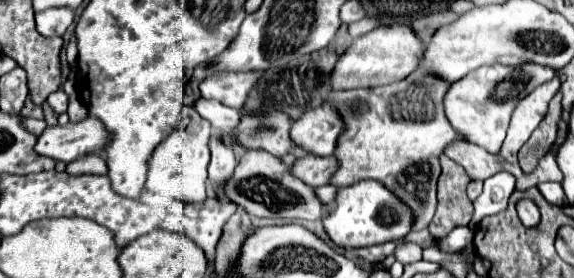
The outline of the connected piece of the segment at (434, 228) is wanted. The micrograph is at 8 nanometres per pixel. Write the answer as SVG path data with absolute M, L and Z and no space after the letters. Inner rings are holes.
M442 155L440 165L442 165L442 175L438 181L438 209L428 227L430 235L436 241L444 239L454 227L468 225L472 217L472 201L466 195L470 177L458 163L448 159L446 155ZM450 179L452 179L452 189L450 189Z

